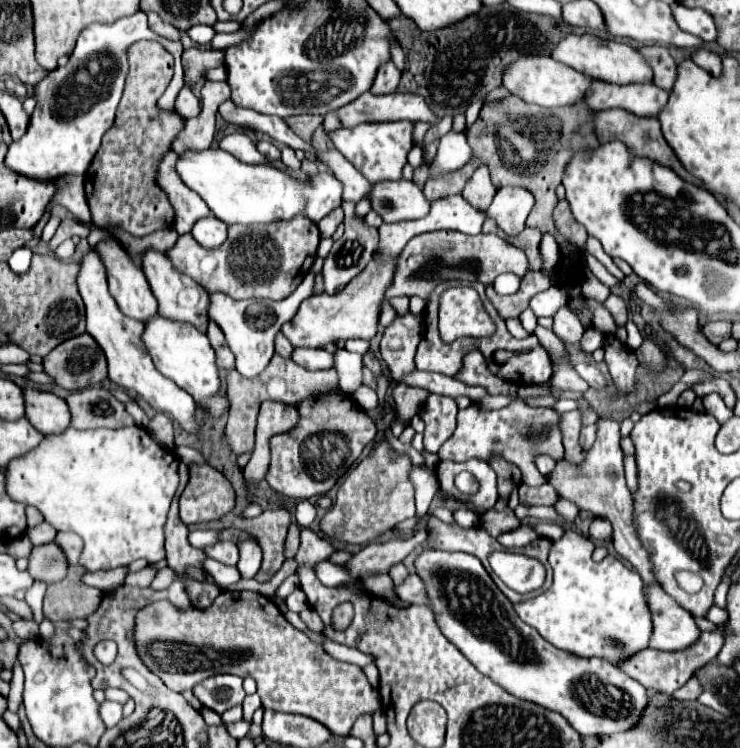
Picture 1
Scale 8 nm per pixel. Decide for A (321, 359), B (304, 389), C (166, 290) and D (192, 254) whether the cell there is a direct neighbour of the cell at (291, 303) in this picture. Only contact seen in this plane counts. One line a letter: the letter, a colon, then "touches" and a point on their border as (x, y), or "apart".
A: apart
B: touches (258, 374)
C: touches (208, 307)
D: touches (260, 298)

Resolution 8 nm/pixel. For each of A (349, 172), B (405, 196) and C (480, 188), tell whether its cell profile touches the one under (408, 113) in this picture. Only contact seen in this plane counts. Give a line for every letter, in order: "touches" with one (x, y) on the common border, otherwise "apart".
A: apart
B: apart
C: apart

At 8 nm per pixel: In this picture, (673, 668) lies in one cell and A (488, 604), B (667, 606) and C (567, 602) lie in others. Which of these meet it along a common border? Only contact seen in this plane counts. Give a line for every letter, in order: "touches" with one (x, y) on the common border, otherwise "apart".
A: touches (634, 679)
B: touches (678, 650)
C: touches (633, 655)

